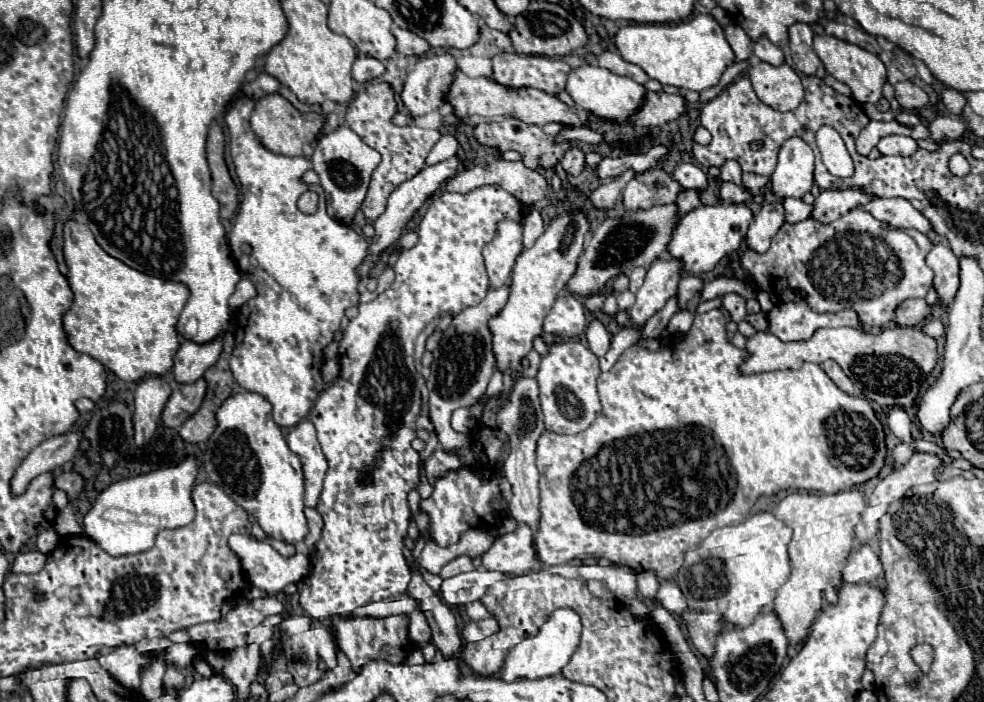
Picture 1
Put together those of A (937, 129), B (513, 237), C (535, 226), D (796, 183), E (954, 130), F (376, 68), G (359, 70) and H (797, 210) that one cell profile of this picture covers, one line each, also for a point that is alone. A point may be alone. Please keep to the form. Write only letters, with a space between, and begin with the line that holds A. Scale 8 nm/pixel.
A E
B
C
D
F G
H

